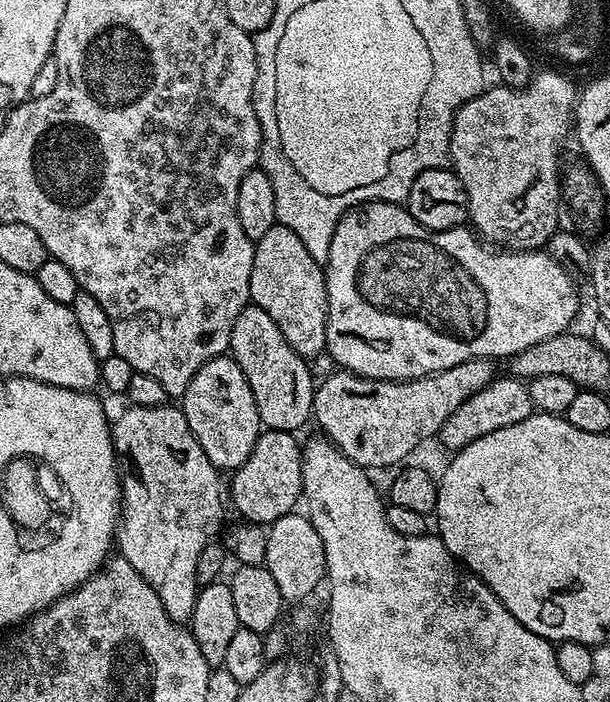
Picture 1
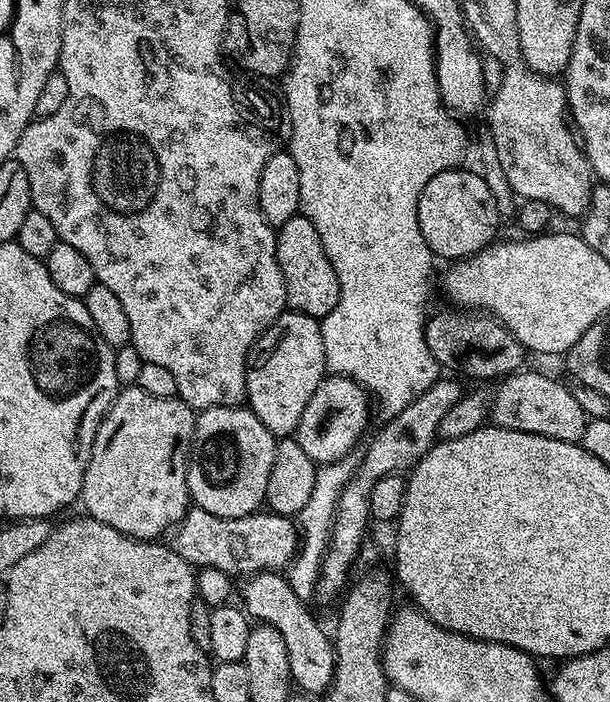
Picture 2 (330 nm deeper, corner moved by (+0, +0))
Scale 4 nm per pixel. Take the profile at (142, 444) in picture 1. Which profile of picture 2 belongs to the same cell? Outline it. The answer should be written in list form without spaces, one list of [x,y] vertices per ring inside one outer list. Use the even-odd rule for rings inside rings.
[[[124,386],[116,393],[115,400],[104,413],[100,429],[92,443],[86,478],[82,482],[80,500],[83,511],[106,526],[114,526],[135,540],[159,541],[164,531],[175,529],[190,507],[188,494],[188,462],[194,447],[197,413],[179,398],[154,398],[146,390]]]

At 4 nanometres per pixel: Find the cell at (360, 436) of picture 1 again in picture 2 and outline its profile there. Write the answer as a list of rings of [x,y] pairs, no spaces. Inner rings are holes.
[[[325,375],[318,390],[314,390],[310,402],[306,402],[302,418],[298,418],[294,433],[298,446],[302,446],[305,454],[310,454],[317,466],[345,459],[349,455],[348,451],[359,442],[360,435],[368,424],[368,404],[370,405],[369,397],[361,384],[356,384],[345,376]]]

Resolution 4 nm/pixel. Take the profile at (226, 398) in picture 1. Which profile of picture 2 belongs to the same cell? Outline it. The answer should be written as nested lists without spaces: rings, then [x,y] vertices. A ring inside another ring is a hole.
[[[218,406],[217,408],[205,408],[196,417],[196,431],[194,433],[194,444],[190,459],[188,462],[188,494],[191,503],[202,510],[210,510],[210,514],[218,514],[218,518],[242,518],[249,516],[251,512],[257,511],[264,504],[264,495],[266,494],[266,482],[270,479],[270,466],[274,466],[274,450],[276,449],[277,437],[272,435],[266,426],[252,413],[252,409],[247,406],[237,406],[227,408]]]

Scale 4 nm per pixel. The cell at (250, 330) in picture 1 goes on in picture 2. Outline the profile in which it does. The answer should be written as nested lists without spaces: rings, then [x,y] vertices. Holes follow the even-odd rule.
[[[286,310],[256,339],[248,355],[246,404],[273,436],[288,438],[295,433],[306,402],[324,381],[325,362],[320,320],[315,316]]]

